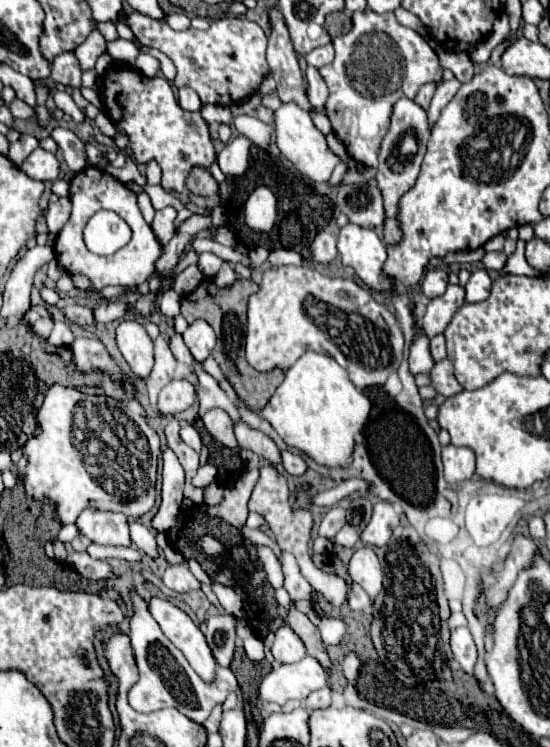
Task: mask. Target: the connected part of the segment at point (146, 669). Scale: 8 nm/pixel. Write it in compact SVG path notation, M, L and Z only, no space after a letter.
M130 587L130 601L134 609L130 617L130 639L132 639L132 649L136 655L138 669L140 669L140 681L128 693L130 705L142 713L158 711L164 707L176 707L192 721L204 723L206 717L212 713L212 709L220 705L228 697L228 693L238 689L234 673L230 669L218 667L216 679L212 683L204 683L196 675L196 671L192 671L182 651L170 639L166 639L166 635L160 631L158 623L152 619L148 611L148 601L134 587Z

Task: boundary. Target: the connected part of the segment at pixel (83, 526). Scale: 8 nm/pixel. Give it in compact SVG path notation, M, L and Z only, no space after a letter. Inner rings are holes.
M86 507L76 519L78 531L98 545L130 547L132 539L128 533L128 519L124 513L114 511L96 511Z

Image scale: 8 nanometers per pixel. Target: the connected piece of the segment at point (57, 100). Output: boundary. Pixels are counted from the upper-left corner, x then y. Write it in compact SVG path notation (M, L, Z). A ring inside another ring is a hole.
M56 91L52 94L52 98L56 107L69 114L73 121L81 123L85 120L84 113L76 106L70 94Z

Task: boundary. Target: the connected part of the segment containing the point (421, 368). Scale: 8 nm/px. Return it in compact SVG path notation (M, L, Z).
M418 329L418 339L410 347L408 363L410 363L410 373L412 375L416 375L416 373L430 373L430 369L434 365L434 361L430 357L430 351L428 351L428 339L422 333L422 329Z

